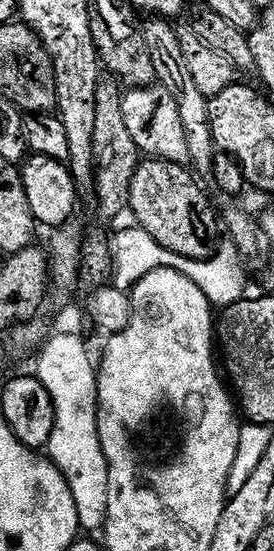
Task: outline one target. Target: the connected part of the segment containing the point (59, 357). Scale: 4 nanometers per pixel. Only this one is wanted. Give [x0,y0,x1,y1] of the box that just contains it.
[36,332,106,529]

